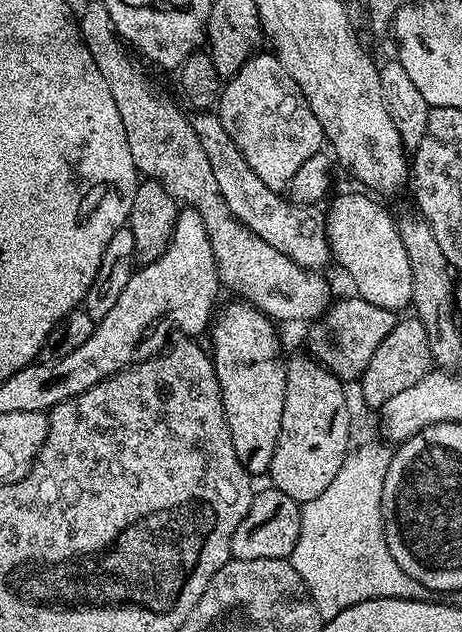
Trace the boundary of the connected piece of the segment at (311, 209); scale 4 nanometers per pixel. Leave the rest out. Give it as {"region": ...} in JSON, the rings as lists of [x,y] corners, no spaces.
{"region":[[[198,112],[193,115],[194,131],[198,133],[200,144],[208,156],[208,164],[212,164],[212,173],[216,175],[216,185],[220,188],[220,196],[224,196],[224,204],[260,240],[272,244],[284,256],[291,258],[296,264],[305,266],[307,270],[321,271],[322,266],[331,265],[332,255],[330,242],[326,238],[326,215],[318,206],[297,206],[286,201],[285,197],[276,196],[269,190],[264,180],[248,168],[248,160],[236,148],[232,136],[224,132],[224,124],[217,113]]]}

